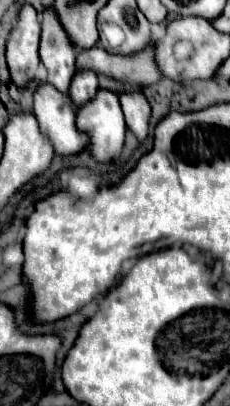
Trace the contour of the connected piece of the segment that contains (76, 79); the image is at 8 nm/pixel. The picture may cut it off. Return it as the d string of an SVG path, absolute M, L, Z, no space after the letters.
M75 70L69 86L69 96L75 102L75 106L81 106L89 102L89 98L93 98L97 88L97 74L93 70Z

